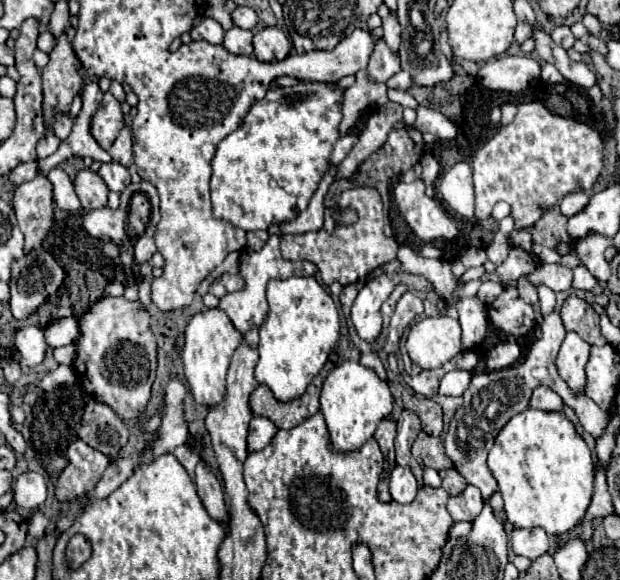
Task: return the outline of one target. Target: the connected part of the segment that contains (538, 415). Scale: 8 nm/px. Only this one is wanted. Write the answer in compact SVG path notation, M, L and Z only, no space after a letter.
M526 409L498 433L488 453L488 467L498 481L508 521L516 529L542 527L550 537L570 531L586 515L592 499L592 451L564 413Z

